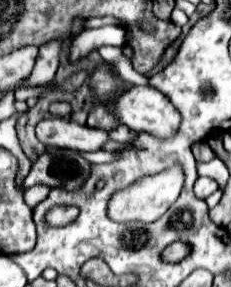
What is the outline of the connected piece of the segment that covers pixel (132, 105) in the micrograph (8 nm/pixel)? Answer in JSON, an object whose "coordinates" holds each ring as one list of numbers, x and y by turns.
{"coordinates":[[136,85,124,93,114,105,118,119,138,133,148,133,156,139,168,139,176,135,182,117,176,107,154,87]]}

